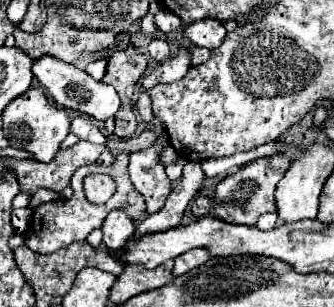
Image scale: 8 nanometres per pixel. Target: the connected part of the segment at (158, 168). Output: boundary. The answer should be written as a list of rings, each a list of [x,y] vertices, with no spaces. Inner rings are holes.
[[[155,118],[153,124],[145,126],[151,132],[159,134],[159,140],[155,146],[129,154],[129,176],[133,186],[143,194],[147,214],[159,212],[171,192],[171,182],[165,174],[165,166],[159,160],[159,152],[167,146],[167,132],[159,118]]]

